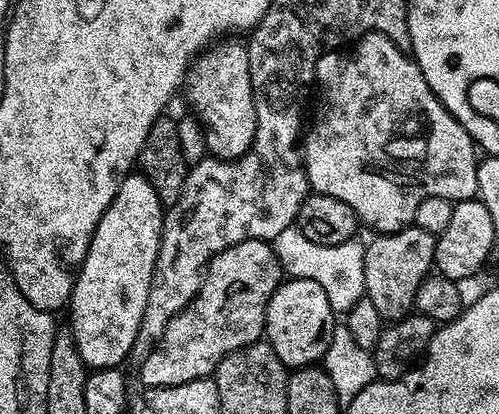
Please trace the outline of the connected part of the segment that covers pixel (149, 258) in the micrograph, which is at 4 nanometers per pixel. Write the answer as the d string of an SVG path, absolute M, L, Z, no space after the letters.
M140 173L126 175L111 205L103 213L97 228L93 230L87 257L73 280L73 295L67 304L67 327L73 332L79 357L83 357L86 368L120 368L121 362L130 358L135 337L139 333L139 325L143 321L143 309L147 309L147 293L151 289L151 277L155 273L155 261L159 257L162 222L163 204L151 181L147 181Z

